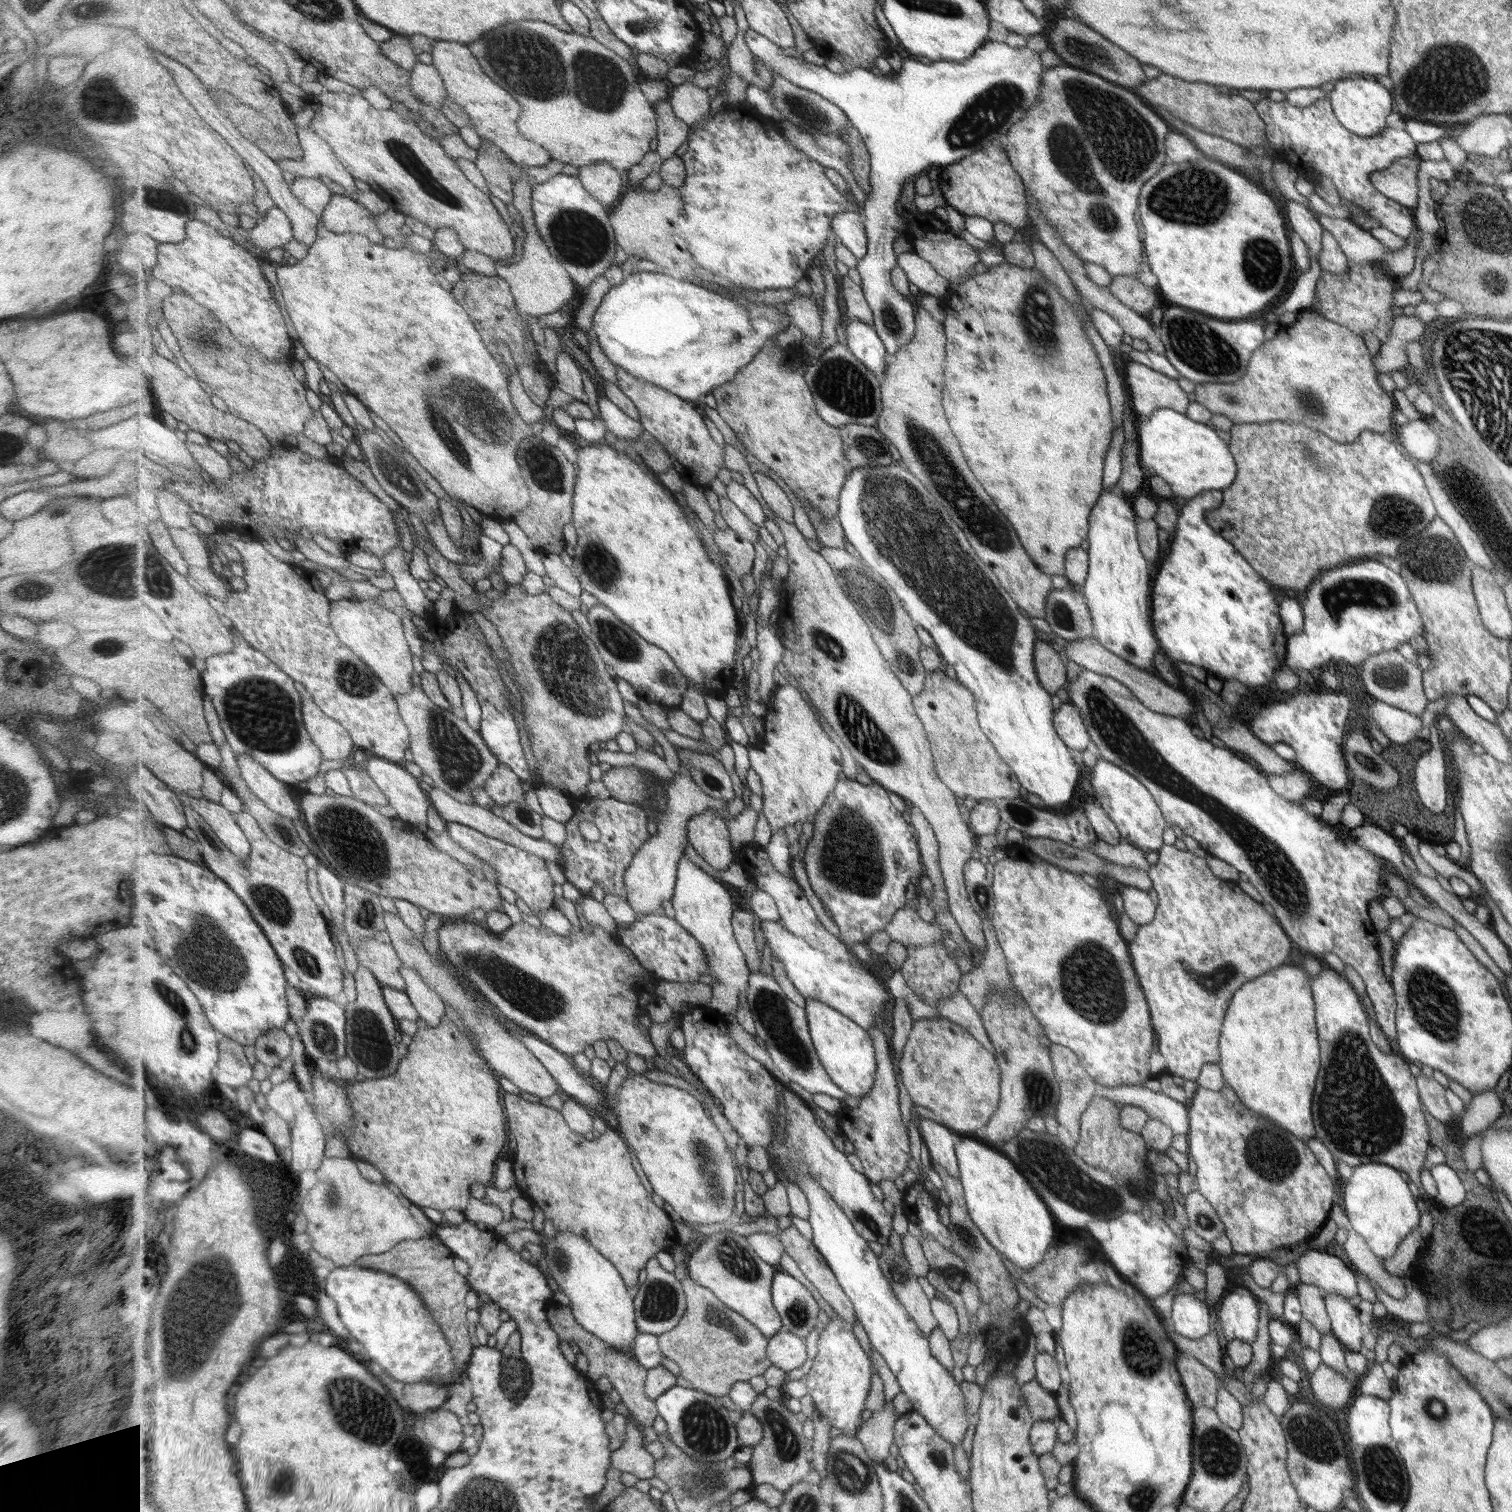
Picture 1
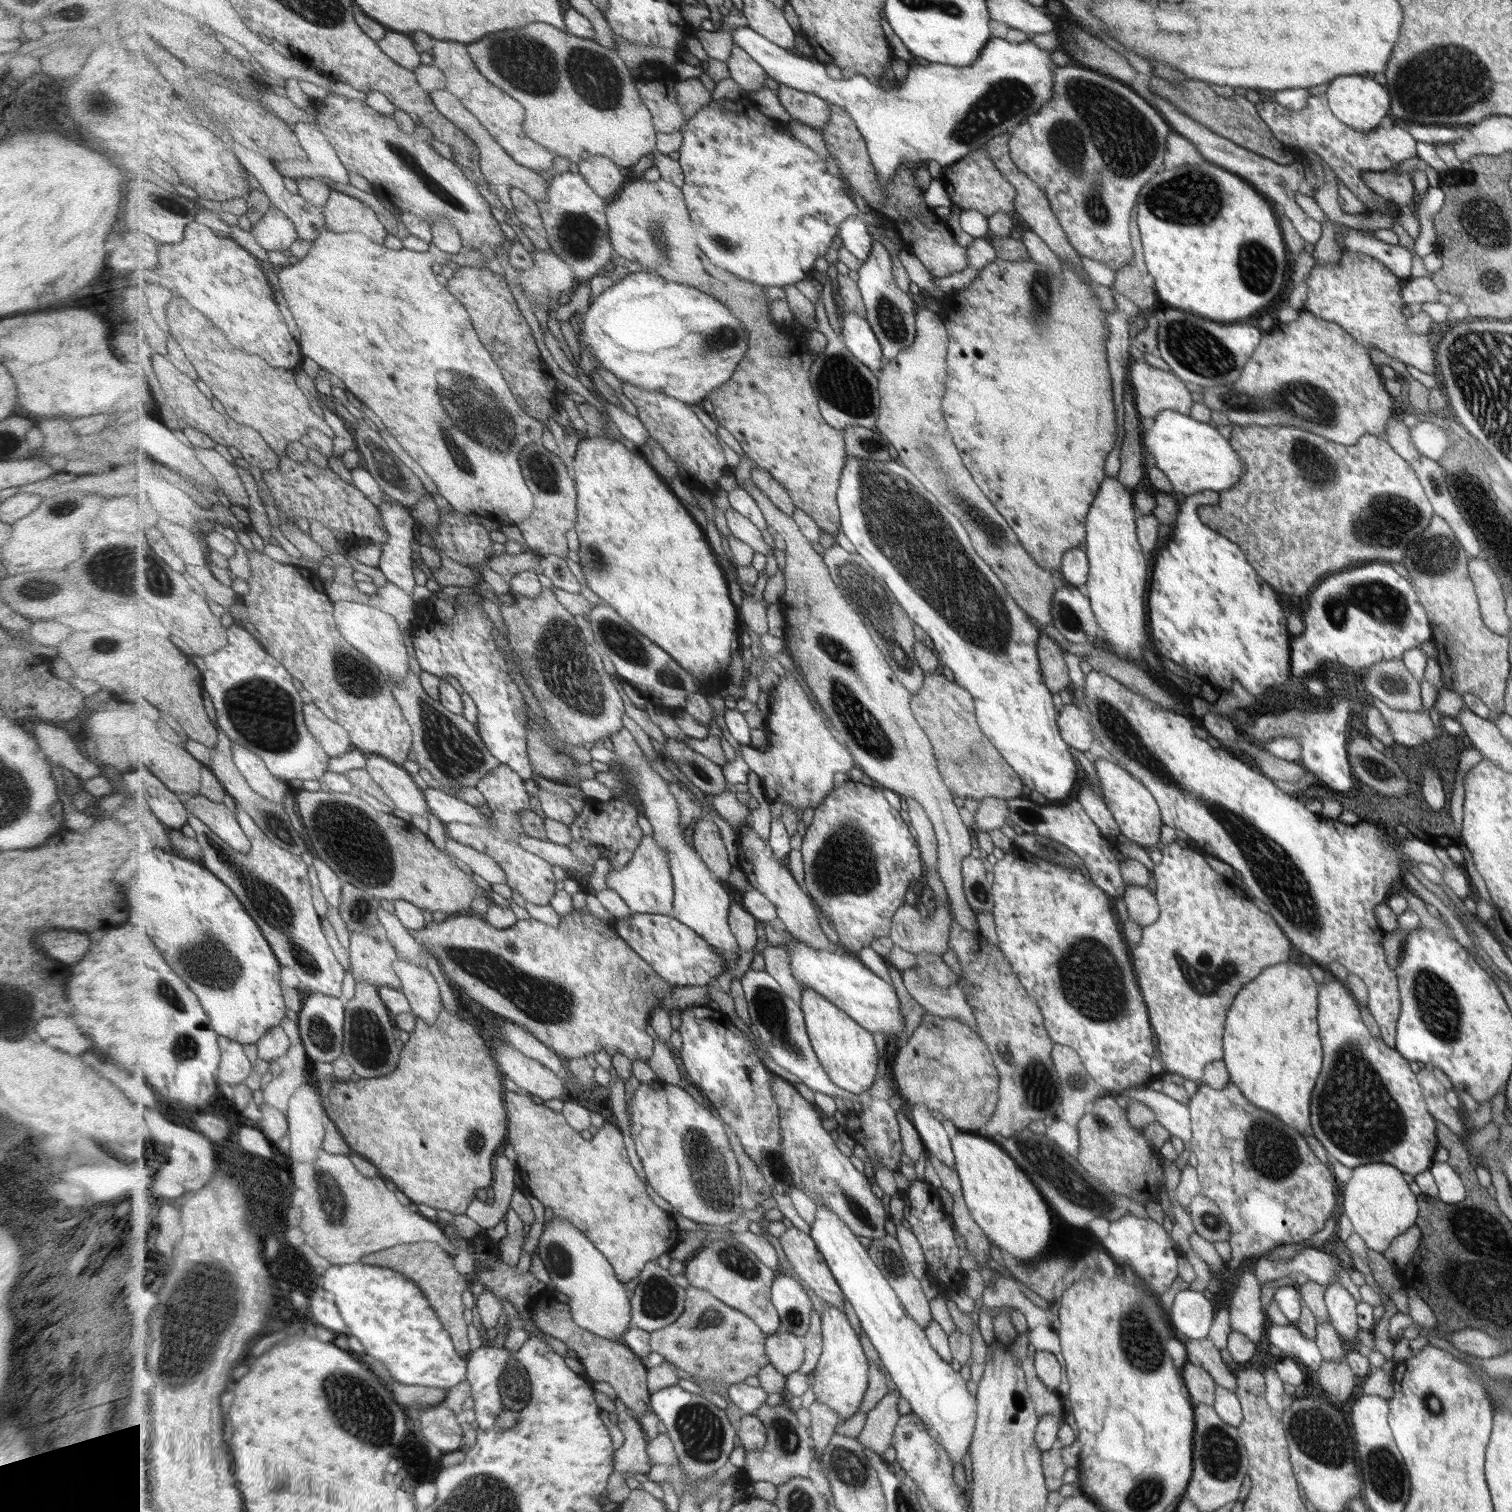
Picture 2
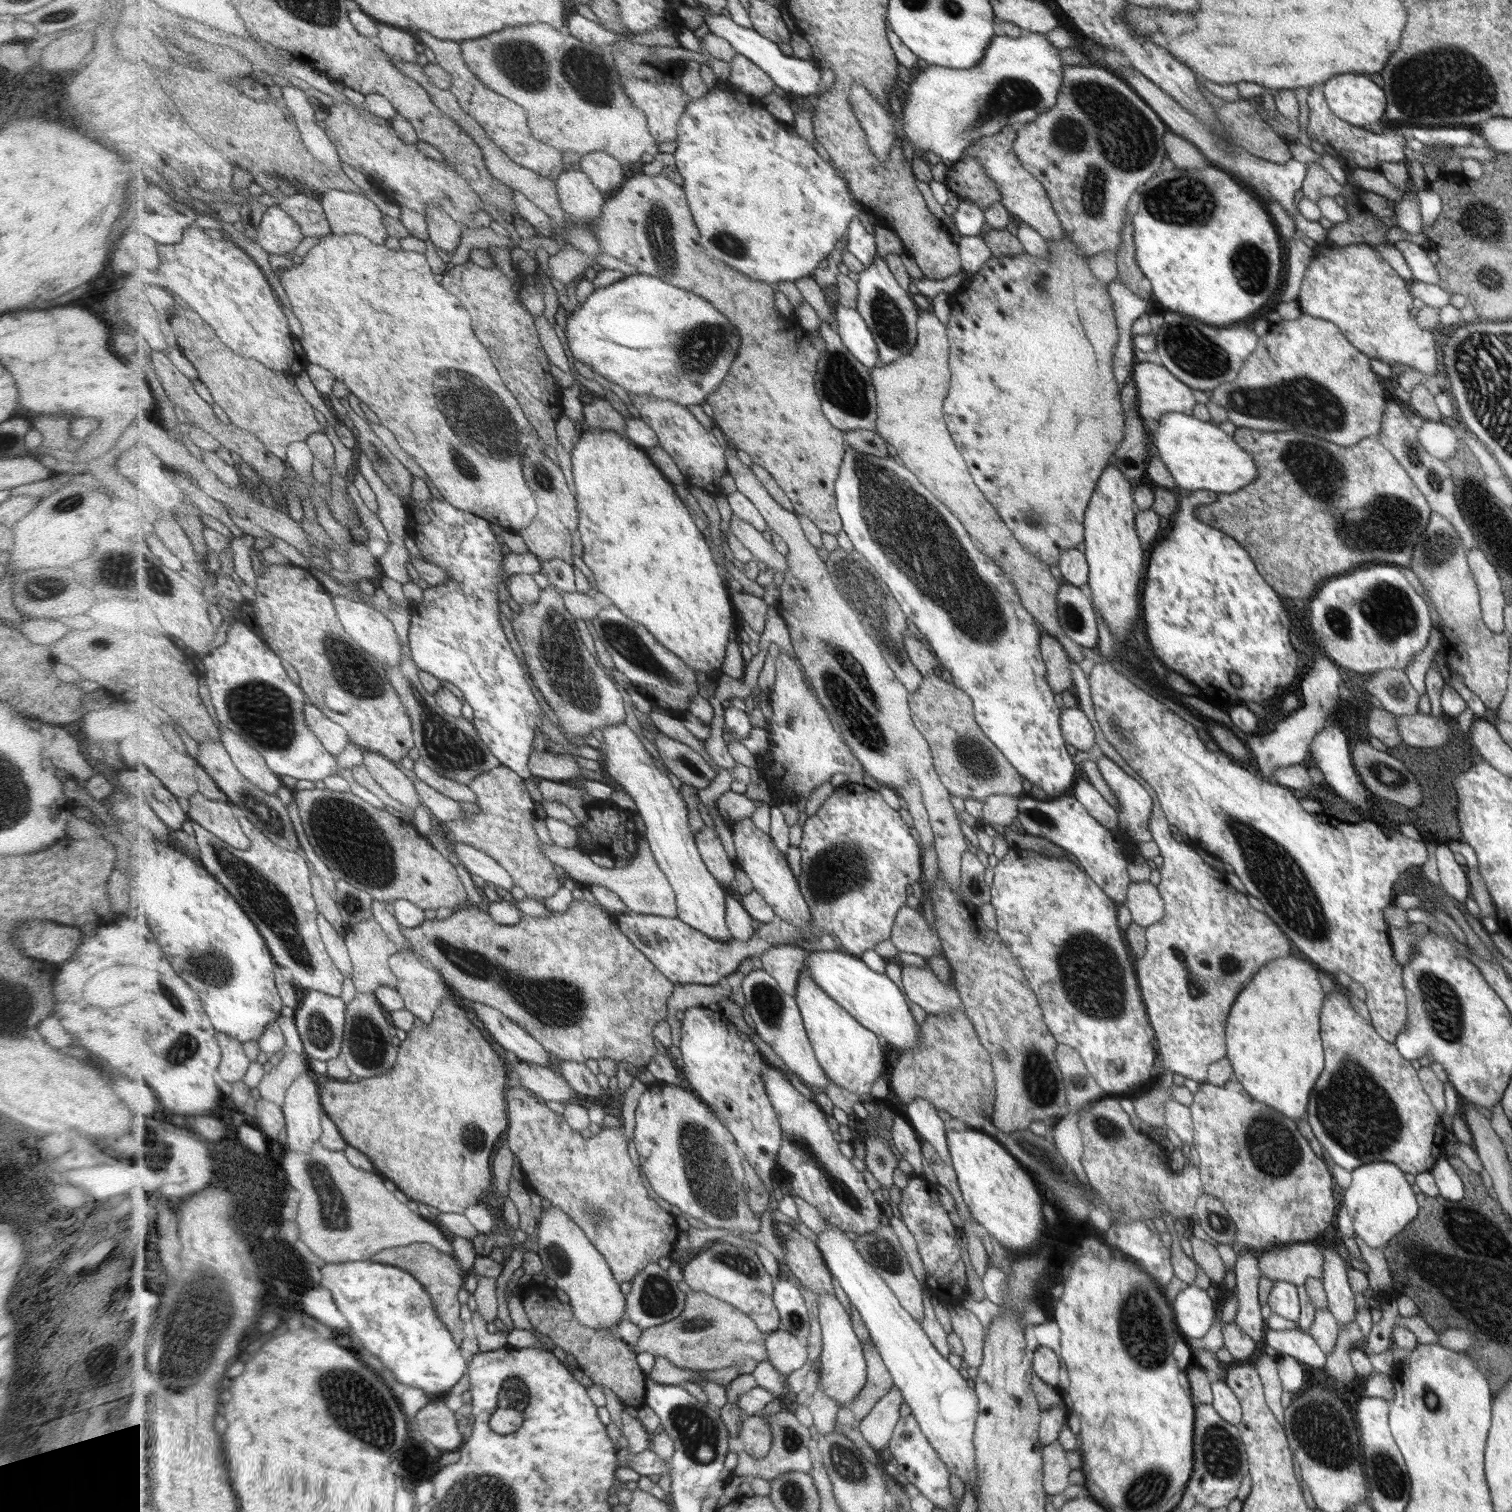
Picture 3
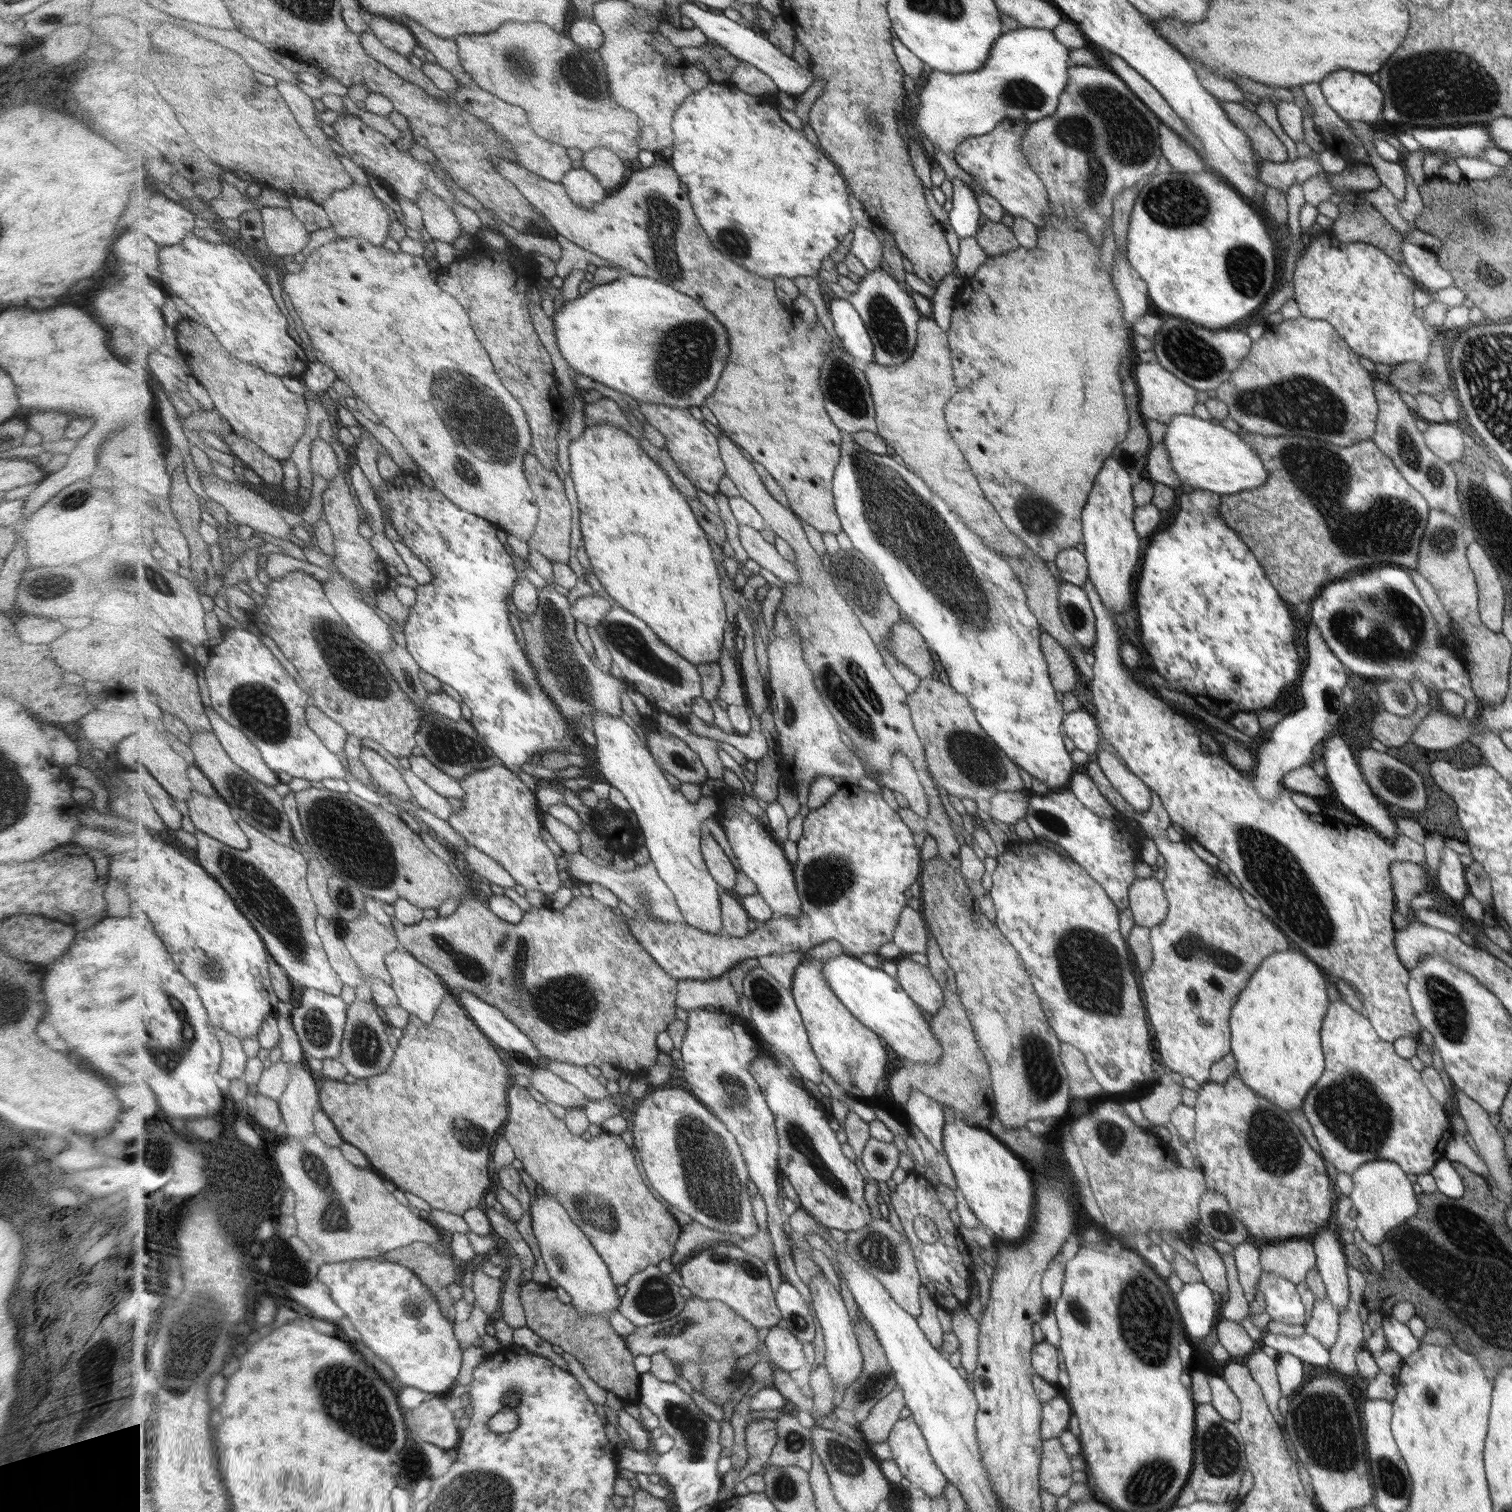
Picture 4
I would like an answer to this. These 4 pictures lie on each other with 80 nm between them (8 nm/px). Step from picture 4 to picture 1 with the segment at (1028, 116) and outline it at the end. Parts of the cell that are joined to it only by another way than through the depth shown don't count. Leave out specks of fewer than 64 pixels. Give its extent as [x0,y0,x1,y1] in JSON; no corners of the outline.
[745,28,1045,359]

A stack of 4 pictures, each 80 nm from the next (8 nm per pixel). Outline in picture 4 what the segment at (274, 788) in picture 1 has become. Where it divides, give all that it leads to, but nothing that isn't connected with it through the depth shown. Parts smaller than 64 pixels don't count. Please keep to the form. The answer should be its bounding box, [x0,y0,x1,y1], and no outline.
[206,707,280,786]

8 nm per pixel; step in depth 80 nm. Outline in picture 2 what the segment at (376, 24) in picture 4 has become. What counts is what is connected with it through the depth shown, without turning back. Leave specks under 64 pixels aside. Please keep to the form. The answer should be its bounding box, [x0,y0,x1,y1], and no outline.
[378,30,421,71]

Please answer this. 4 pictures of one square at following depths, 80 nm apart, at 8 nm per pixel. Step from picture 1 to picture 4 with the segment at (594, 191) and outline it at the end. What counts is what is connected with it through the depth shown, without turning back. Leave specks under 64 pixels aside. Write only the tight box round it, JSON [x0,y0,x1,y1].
[582,147,625,190]

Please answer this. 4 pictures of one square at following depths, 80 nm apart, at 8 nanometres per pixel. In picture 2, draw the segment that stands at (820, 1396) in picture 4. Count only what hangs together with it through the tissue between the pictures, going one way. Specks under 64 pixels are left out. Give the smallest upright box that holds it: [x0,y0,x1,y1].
[809,1400,839,1460]

